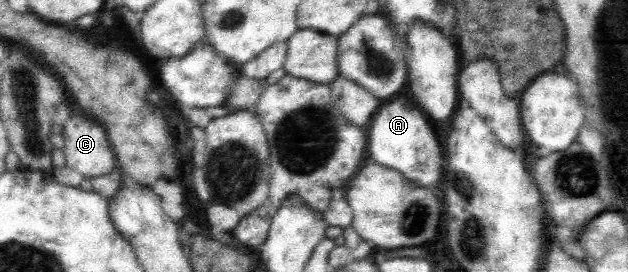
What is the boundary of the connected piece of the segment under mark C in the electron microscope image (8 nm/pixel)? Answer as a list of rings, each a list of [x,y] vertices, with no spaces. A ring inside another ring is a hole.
[[[74,106],[70,109],[69,118],[64,127],[62,136],[65,140],[66,166],[90,179],[117,170],[116,155],[112,153],[113,149],[106,137],[105,127],[99,125],[97,121],[89,119],[89,117],[85,117]]]

